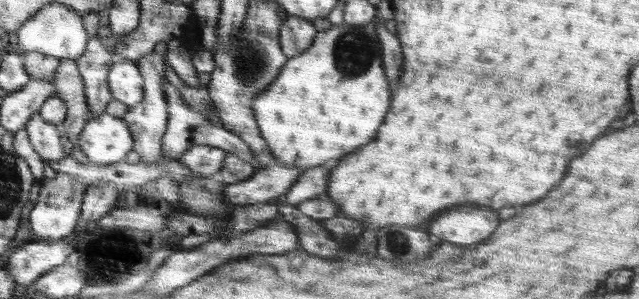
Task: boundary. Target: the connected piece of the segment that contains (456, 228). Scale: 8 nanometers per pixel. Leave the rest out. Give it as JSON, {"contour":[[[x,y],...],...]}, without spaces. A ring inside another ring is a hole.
{"contour":[[[462,205],[444,211],[426,223],[428,231],[448,243],[470,245],[484,241],[500,223],[500,219],[488,207]]]}

